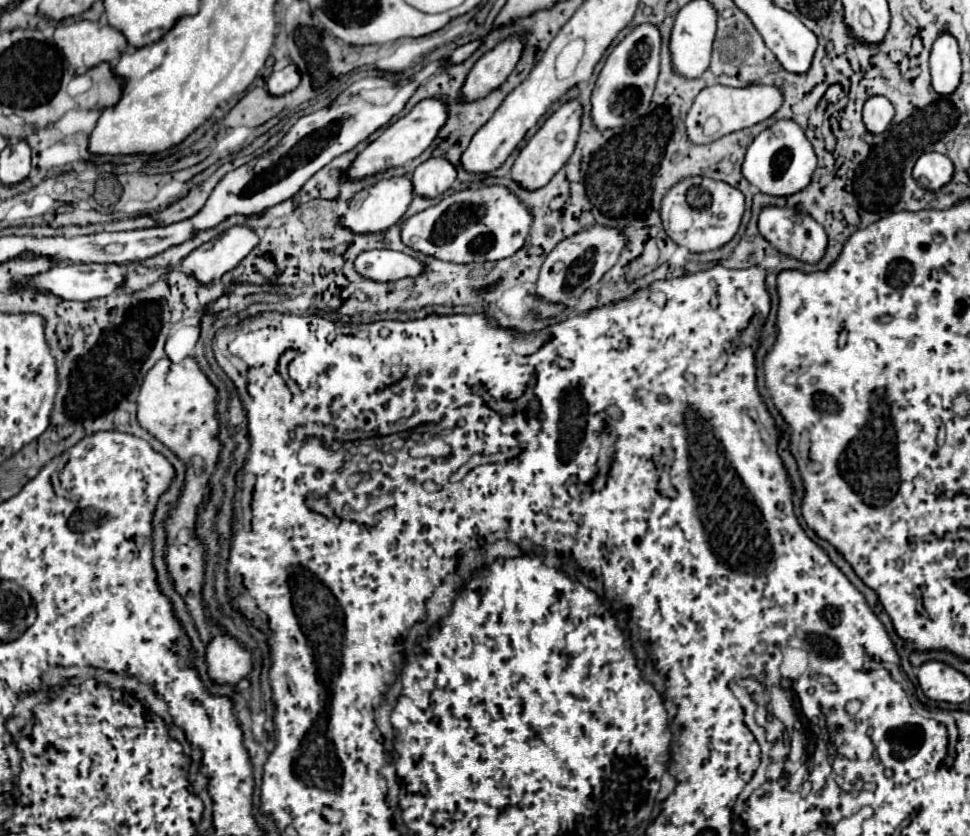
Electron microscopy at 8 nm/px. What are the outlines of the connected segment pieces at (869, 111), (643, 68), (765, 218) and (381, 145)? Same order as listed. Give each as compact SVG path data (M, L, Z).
M881 95L869 97L865 107L863 107L863 123L875 135L883 133L889 127L893 115L895 115L893 103L887 97L881 97Z
M641 23L633 27L633 31L613 47L609 53L591 99L591 117L599 129L621 127L643 117L649 109L655 81L659 75L659 59L661 59L661 31L653 23Z
M775 205L763 207L759 213L758 229L761 235L781 253L805 263L817 263L823 257L827 247L825 229L811 215L799 213L795 207L775 207Z
M429 97L419 101L405 117L401 117L399 121L395 121L393 125L389 125L383 135L379 139L375 139L373 143L367 145L367 149L353 161L353 165L349 167L347 175L351 179L361 179L361 177L369 177L373 173L385 171L389 167L399 167L405 165L407 161L419 157L437 137L437 133L441 131L441 127L445 125L449 113L447 113L447 103L441 97Z

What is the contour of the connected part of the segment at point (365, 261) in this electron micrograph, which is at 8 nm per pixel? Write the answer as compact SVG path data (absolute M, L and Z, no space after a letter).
M371 249L363 251L355 259L355 269L357 273L373 281L397 281L403 277L419 275L423 271L423 265L401 251Z

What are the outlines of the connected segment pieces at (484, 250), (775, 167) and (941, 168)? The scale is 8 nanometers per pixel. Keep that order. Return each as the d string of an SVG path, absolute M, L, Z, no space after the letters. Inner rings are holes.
M491 185L455 191L437 205L413 215L401 227L401 241L415 251L449 263L497 261L515 255L525 245L531 223L533 213L511 189Z
M777 119L763 133L759 133L751 143L751 147L747 149L743 175L761 193L793 195L809 185L815 165L817 165L815 153L805 131L793 119Z
M925 153L917 159L913 167L913 179L917 185L929 191L941 189L941 185L949 183L953 177L953 163L949 157L941 153Z

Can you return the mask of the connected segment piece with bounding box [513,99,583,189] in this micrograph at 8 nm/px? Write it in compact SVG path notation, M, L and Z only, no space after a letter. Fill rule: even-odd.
M571 99L565 105L561 105L537 129L537 133L527 141L527 145L519 151L515 165L513 165L513 179L519 181L527 189L539 189L539 187L547 185L551 181L551 177L567 163L567 159L571 157L571 153L575 149L579 129L581 129L581 115L583 115L583 107L581 107L579 99Z

